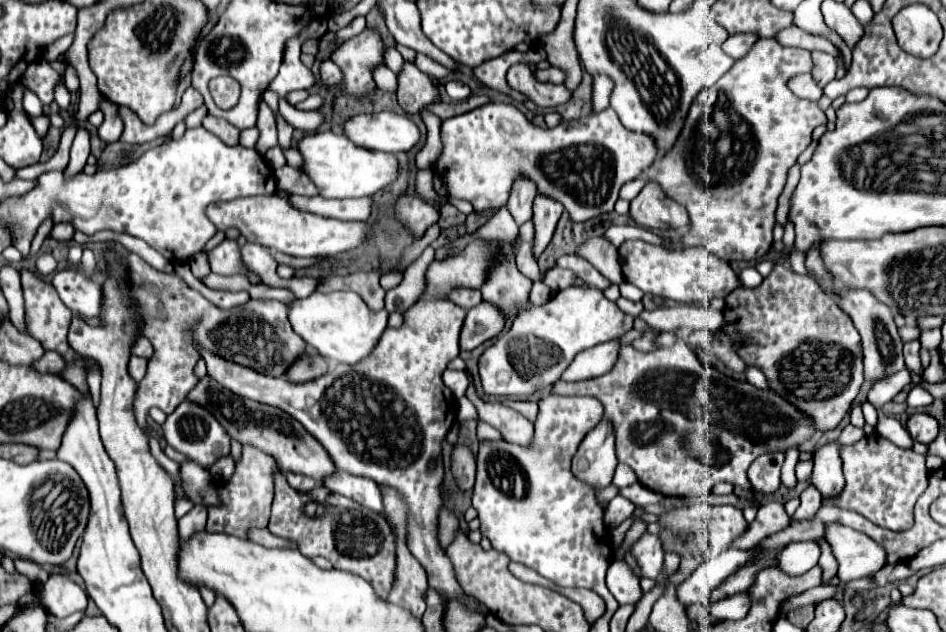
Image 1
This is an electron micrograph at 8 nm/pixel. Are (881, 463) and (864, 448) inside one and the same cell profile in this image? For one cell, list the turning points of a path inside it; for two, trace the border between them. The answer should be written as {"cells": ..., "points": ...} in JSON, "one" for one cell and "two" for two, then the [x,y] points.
{"cells":"one","points":[[869,461]]}

